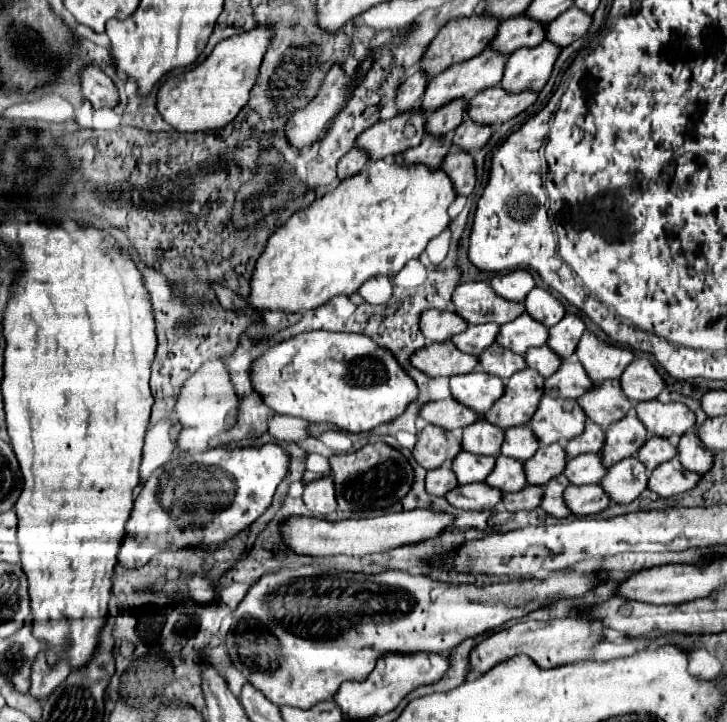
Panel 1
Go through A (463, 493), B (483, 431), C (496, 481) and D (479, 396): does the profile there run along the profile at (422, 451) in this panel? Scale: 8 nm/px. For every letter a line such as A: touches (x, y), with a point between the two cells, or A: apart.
A: apart
B: touches (460, 440)
C: apart
D: apart

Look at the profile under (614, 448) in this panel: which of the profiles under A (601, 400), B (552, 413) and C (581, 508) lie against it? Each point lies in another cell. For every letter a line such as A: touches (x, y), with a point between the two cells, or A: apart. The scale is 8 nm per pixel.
A: touches (619, 418)
B: apart
C: apart

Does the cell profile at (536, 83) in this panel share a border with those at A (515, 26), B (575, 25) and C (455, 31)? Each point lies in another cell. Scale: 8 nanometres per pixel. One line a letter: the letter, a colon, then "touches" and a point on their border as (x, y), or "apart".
A: touches (526, 46)
B: touches (552, 43)
C: apart

